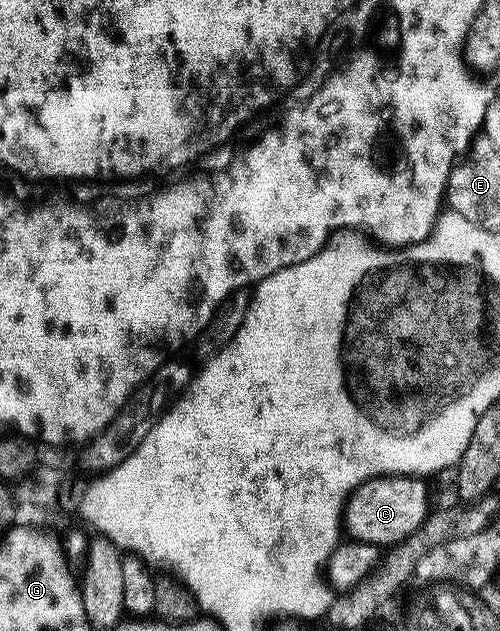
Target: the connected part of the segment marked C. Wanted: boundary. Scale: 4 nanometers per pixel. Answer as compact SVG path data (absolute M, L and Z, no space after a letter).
M396 474L382 478L371 478L358 486L347 500L345 511L345 530L356 542L372 542L381 548L390 548L397 542L403 542L410 534L417 532L417 528L426 520L429 507L427 507L427 486L422 477L409 474Z

